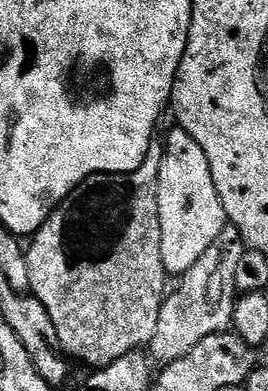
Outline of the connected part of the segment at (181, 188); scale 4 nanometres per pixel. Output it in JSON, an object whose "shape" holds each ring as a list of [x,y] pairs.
{"shape":[[[173,127],[173,130],[166,135],[165,149],[161,143],[155,143],[149,148],[145,162],[139,168],[130,173],[112,174],[110,181],[113,182],[110,183],[109,189],[105,185],[96,189],[93,183],[82,183],[76,189],[72,189],[57,204],[53,214],[41,224],[41,228],[32,234],[33,242],[29,252],[29,270],[31,271],[29,287],[33,296],[39,299],[39,303],[43,303],[43,307],[47,307],[47,315],[51,315],[51,323],[55,323],[55,331],[59,335],[62,350],[74,362],[77,360],[82,361],[85,365],[93,365],[89,367],[110,365],[112,361],[117,361],[118,358],[125,357],[128,353],[140,350],[143,347],[141,345],[145,344],[146,346],[152,342],[159,323],[161,304],[164,303],[167,296],[165,269],[174,275],[186,273],[199,259],[199,255],[203,255],[203,251],[207,251],[207,247],[227,227],[223,203],[219,199],[219,191],[215,191],[215,183],[207,159],[203,155],[199,143],[195,143],[195,139],[191,139],[191,135],[187,135],[187,131],[183,131],[179,127]]]}

